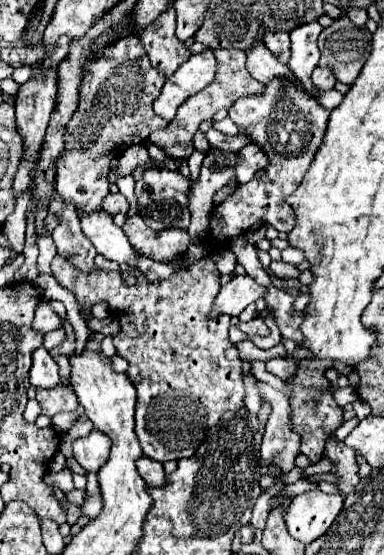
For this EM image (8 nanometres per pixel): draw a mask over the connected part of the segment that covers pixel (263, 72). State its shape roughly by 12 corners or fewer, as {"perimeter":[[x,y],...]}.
{"perimeter":[[263,42],[247,50],[247,70],[263,84],[271,76],[293,80]]}

